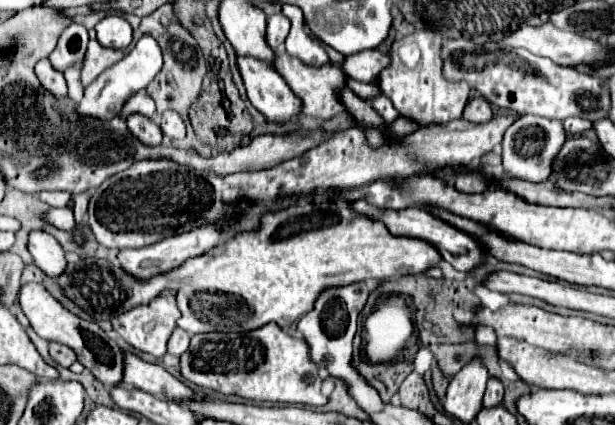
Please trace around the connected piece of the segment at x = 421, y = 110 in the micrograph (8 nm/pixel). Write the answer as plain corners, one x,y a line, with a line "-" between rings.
420,28
392,44
392,64
380,74
380,90
394,102
404,118
416,122
418,126
446,124
450,120
462,118
464,106
470,98
468,82
450,82
444,78
440,56
442,46
444,38
438,32

